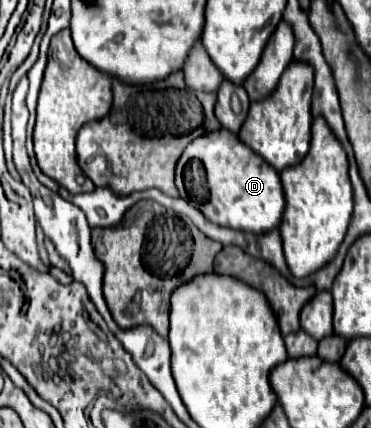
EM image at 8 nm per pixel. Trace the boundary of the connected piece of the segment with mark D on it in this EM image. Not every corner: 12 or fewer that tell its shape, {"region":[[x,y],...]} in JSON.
{"region":[[226,128],[186,146],[182,196],[214,224],[280,224],[278,170]]}

